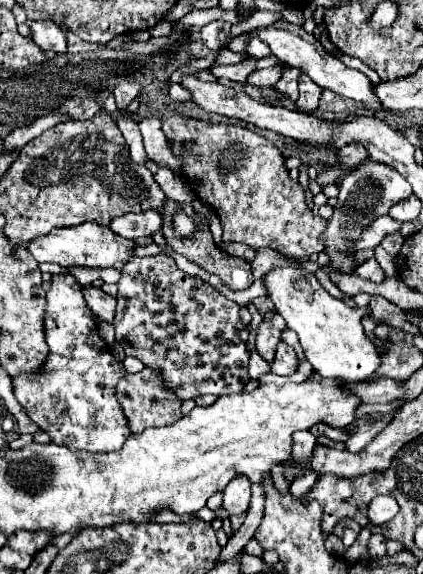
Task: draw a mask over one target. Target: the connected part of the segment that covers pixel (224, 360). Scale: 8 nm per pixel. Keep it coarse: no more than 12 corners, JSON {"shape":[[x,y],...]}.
{"shape":[[172,257],[118,281],[116,341],[180,401],[250,381],[238,303]]}

